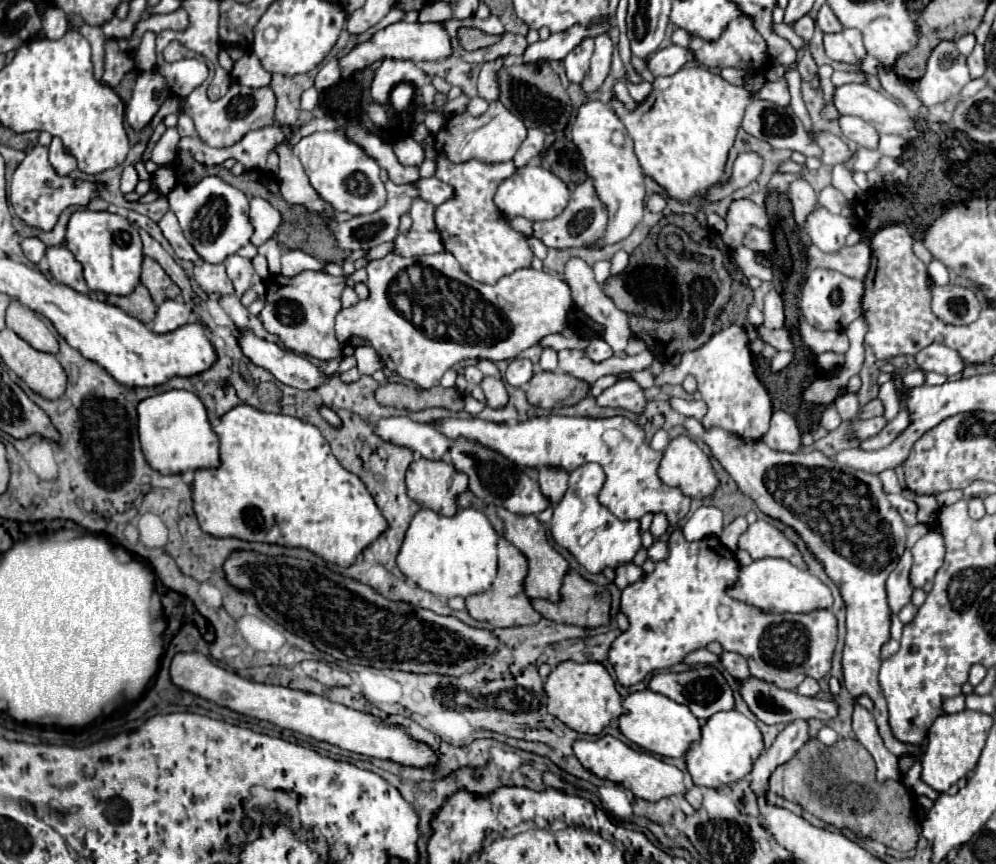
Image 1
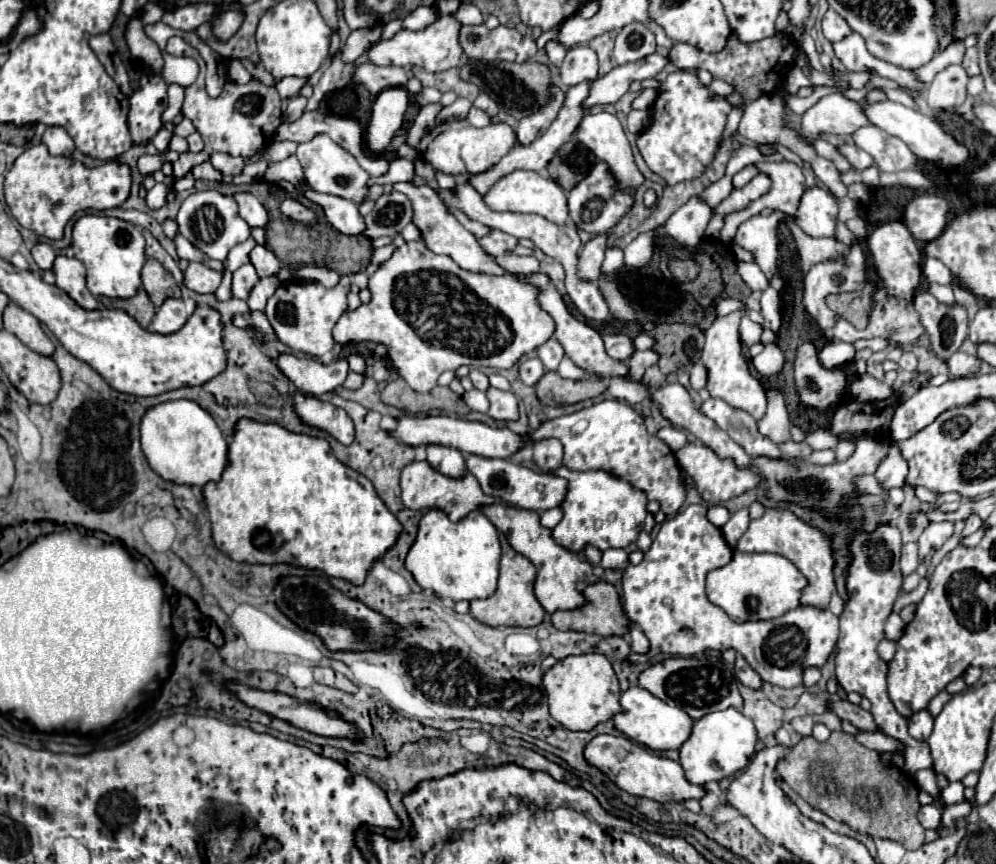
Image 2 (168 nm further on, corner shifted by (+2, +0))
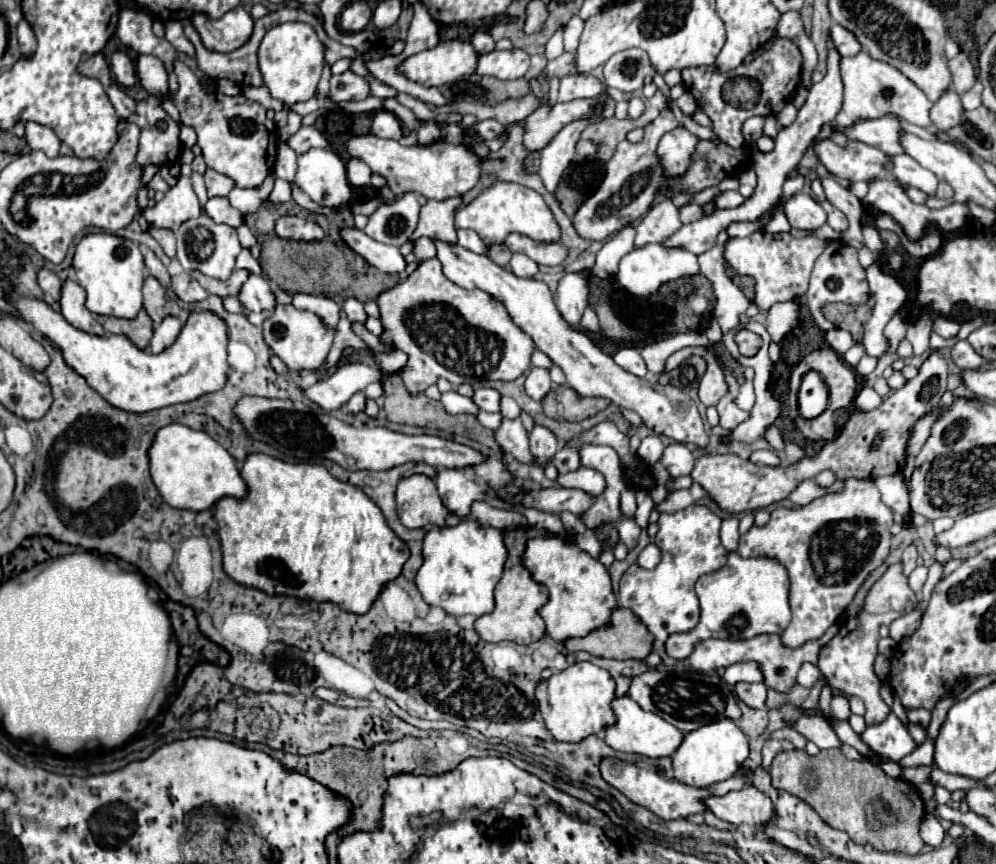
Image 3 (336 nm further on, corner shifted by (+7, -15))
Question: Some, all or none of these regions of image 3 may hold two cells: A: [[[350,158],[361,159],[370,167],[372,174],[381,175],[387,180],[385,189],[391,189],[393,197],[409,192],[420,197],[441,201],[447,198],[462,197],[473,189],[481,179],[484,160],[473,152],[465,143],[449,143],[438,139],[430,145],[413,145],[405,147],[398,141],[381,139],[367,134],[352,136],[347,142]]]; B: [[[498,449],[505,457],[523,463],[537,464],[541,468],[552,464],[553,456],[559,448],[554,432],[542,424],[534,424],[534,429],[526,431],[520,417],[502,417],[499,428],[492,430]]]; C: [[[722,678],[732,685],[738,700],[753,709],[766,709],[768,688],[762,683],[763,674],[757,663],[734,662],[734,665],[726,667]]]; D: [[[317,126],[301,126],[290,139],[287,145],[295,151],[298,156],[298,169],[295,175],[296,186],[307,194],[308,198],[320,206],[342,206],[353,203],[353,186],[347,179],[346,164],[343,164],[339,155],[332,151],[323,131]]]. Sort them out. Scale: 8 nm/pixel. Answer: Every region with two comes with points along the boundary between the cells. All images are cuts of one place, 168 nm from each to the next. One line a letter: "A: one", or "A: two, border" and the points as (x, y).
A: one
B: two, border (529, 433), (527, 438), (534, 463)
C: two, border (761, 682), (739, 681), (732, 686)
D: two, border (331, 150), (311, 147), (297, 155)

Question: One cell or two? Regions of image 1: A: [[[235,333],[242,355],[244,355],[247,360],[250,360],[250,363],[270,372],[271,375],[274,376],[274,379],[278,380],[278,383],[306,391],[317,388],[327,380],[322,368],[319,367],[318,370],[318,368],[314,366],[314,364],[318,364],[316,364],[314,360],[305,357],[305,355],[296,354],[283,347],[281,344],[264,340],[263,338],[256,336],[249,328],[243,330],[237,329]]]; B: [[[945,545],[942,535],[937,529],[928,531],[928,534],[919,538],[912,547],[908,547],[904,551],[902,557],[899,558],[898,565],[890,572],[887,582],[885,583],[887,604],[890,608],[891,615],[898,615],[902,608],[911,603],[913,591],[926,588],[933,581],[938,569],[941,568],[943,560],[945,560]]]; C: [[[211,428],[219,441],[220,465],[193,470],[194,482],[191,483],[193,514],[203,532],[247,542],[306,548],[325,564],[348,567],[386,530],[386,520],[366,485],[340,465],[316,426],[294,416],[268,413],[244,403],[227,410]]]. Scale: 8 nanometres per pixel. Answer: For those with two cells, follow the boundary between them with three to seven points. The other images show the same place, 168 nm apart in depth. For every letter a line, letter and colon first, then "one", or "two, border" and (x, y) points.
A: one
B: two, border (910, 547), (912, 562), (909, 567), (908, 577), (910, 587), (913, 590)
C: one

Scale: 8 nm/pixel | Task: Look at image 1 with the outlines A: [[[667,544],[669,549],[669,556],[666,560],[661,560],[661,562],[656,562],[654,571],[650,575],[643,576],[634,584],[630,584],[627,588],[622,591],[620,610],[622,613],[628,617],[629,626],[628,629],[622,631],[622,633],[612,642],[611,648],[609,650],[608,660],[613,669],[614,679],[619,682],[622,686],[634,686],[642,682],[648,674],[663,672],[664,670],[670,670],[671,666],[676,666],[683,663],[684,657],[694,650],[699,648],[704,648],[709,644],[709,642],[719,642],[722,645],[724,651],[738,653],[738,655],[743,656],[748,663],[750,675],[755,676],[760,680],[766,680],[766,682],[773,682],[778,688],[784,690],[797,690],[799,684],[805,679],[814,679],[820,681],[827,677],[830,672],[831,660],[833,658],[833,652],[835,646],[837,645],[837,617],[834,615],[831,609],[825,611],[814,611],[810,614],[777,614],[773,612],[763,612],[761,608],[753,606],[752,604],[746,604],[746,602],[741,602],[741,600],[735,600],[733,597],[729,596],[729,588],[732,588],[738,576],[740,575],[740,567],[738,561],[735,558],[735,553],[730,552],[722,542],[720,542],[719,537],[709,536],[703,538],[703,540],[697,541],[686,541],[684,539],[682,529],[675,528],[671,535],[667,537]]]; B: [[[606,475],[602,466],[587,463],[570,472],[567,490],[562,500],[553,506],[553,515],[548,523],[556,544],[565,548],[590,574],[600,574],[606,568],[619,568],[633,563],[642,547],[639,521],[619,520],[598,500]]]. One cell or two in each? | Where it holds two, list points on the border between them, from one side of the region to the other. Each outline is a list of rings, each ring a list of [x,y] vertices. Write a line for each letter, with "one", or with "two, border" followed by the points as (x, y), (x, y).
A: one
B: one

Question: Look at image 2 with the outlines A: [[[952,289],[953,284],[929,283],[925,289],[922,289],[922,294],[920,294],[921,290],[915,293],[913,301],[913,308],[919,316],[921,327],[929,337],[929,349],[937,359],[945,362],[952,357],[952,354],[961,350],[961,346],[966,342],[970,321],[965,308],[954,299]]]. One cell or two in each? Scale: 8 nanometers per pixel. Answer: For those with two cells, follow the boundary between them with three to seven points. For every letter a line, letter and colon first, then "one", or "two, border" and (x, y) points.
A: two, border (924, 289), (928, 290), (945, 305), (951, 307), (957, 303)

